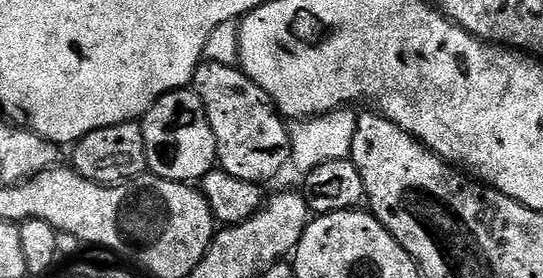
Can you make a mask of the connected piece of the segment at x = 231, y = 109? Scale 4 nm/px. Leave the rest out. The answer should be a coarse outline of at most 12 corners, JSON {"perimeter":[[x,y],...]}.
{"perimeter":[[203,60],[219,168],[265,183],[290,161],[290,129],[236,65]]}

